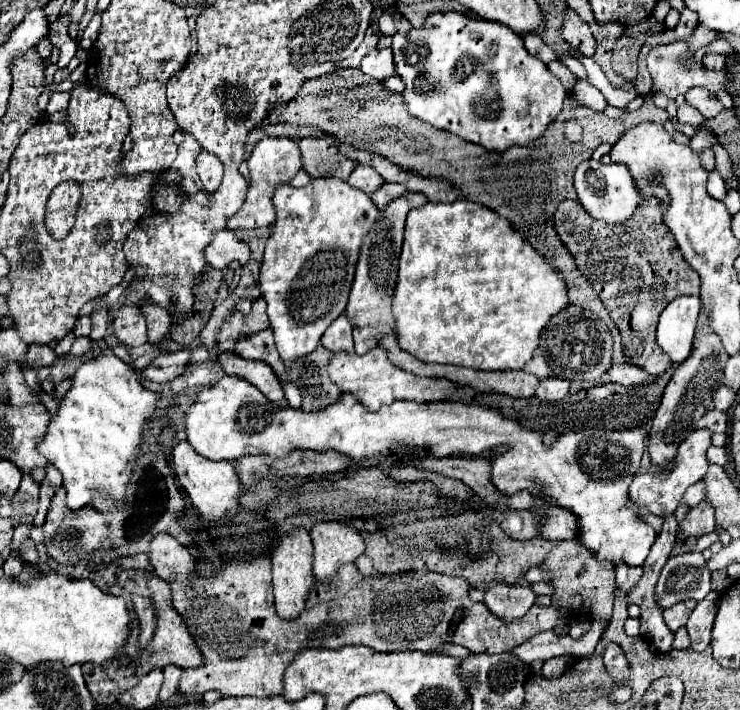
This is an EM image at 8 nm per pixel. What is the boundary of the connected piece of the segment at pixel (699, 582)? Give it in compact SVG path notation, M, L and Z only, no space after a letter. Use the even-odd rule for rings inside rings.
M687 553L687 555L679 555L679 557L671 557L659 577L657 583L657 603L661 607L673 607L675 603L687 601L687 599L695 599L695 601L703 601L707 597L707 593L711 591L711 573L707 571L707 561L703 557L703 553Z

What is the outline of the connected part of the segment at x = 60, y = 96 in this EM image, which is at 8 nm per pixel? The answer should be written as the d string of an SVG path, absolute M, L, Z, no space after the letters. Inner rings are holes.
M65 91L65 93L53 93L53 97L51 97L51 101L49 101L49 105L47 105L47 113L55 113L55 111L65 111L67 109L67 103L69 103L69 99L71 99L71 95L69 95L69 91Z

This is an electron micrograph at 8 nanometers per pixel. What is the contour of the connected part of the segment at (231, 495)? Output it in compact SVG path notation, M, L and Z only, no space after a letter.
M179 441L173 449L173 465L181 487L187 491L191 503L205 521L217 523L239 511L241 483L239 483L239 473L235 471L235 465L231 461L211 461L199 455L187 441Z

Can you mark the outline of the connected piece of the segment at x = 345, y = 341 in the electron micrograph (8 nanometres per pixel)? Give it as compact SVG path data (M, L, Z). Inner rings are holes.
M339 315L329 329L325 331L321 345L329 351L345 351L353 353L353 335L351 335L351 323L345 319L345 315Z

